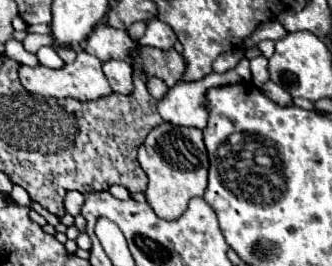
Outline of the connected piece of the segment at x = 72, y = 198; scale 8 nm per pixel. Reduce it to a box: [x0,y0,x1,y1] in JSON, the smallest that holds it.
[65,191,85,217]

